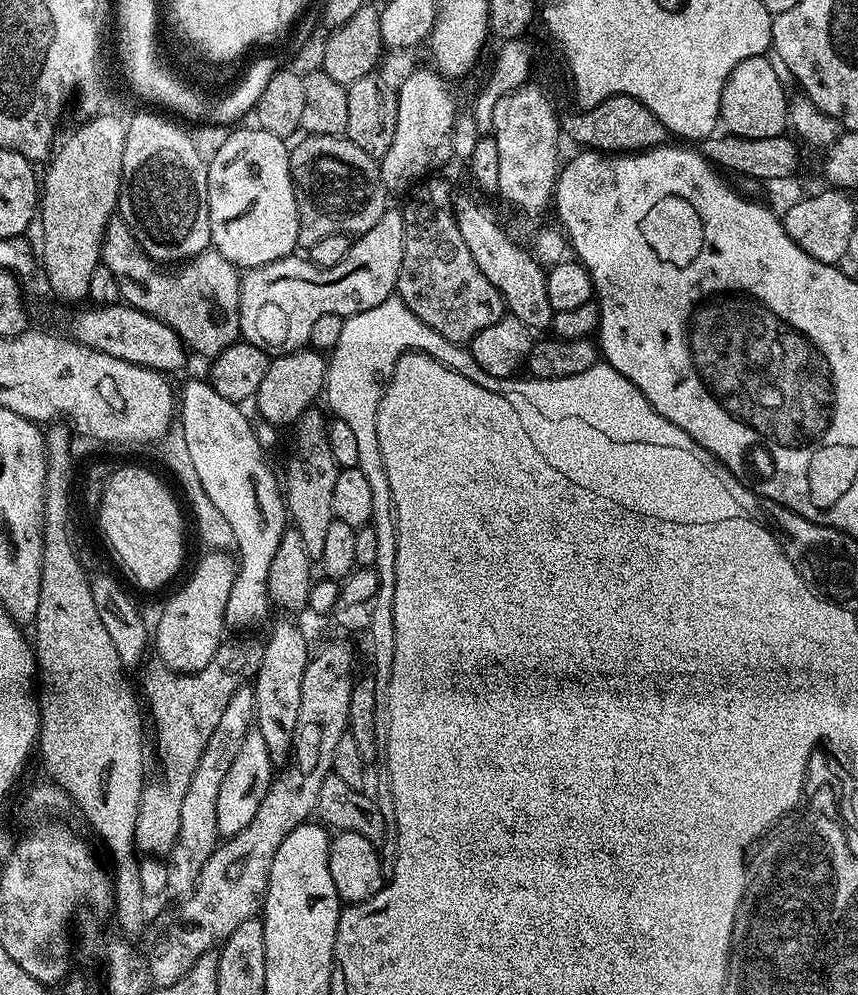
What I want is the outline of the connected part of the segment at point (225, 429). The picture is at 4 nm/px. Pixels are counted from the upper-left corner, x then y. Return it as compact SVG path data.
M207 379L188 380L184 389L178 392L178 424L185 432L198 480L202 482L206 497L230 522L236 539L235 551L240 551L236 577L226 599L223 627L228 632L252 634L255 628L269 623L270 562L278 550L284 529L289 527L290 517L277 473L276 476L272 473L271 466L259 456L259 451L252 452L256 429L240 408L243 407L237 401L222 398Z

